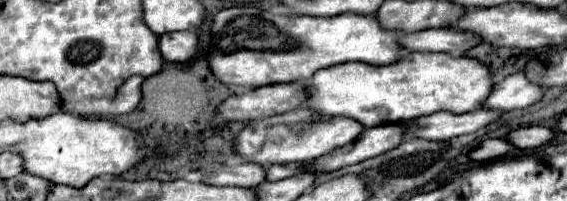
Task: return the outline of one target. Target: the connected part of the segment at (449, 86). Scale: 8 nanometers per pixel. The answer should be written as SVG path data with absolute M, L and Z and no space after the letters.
M409 52L403 62L391 66L373 66L367 62L347 62L335 68L319 70L311 78L309 108L329 116L349 116L363 126L381 126L409 122L441 110L465 114L479 110L489 98L493 76L487 64L461 54L421 54Z

